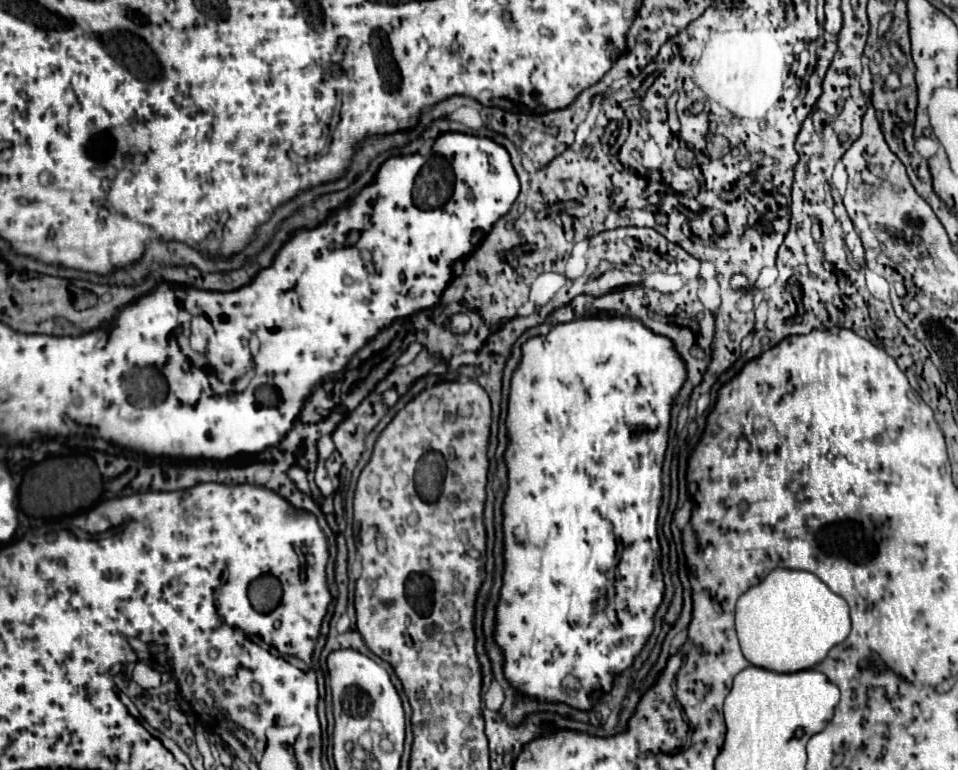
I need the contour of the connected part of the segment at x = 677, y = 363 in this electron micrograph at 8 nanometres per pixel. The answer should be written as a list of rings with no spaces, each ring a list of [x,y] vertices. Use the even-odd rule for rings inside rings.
[[[597,312],[593,316],[575,318],[567,324],[555,324],[555,328],[551,328],[549,334],[533,336],[521,346],[521,362],[515,368],[511,378],[509,410],[505,420],[507,438],[509,438],[509,444],[503,456],[507,464],[507,478],[509,478],[507,494],[503,500],[505,568],[503,568],[501,596],[495,608],[495,642],[503,650],[505,678],[517,694],[523,694],[525,698],[533,698],[539,702],[561,702],[577,710],[591,710],[599,698],[593,698],[593,694],[585,698],[567,696],[567,694],[561,694],[563,688],[603,688],[603,692],[609,692],[615,684],[615,678],[627,668],[631,668],[635,656],[643,650],[647,638],[653,634],[653,616],[661,606],[663,594],[665,594],[663,572],[661,572],[661,546],[657,538],[657,516],[659,516],[659,504],[663,496],[661,474],[663,474],[663,460],[665,460],[665,450],[669,440],[671,406],[679,390],[683,388],[685,380],[687,380],[687,368],[675,342],[667,336],[655,334],[637,318]],[[601,594],[605,594],[607,598],[605,610],[595,608],[595,602],[599,600]]]

